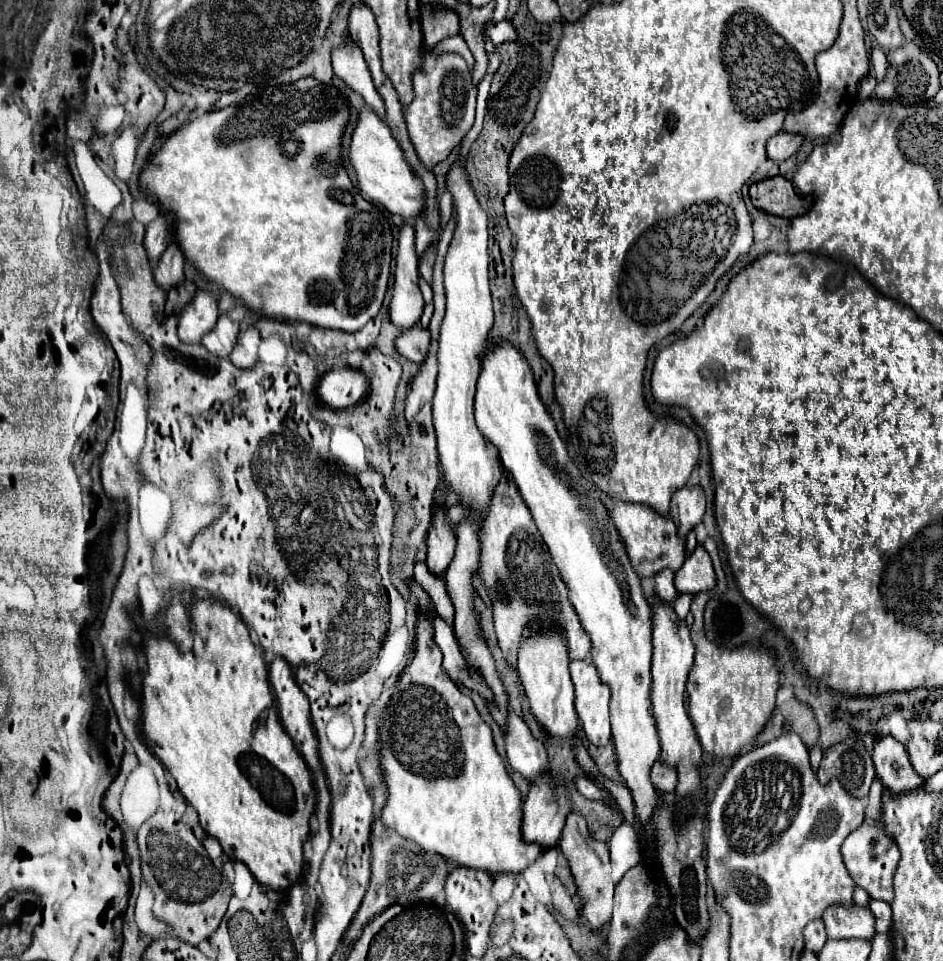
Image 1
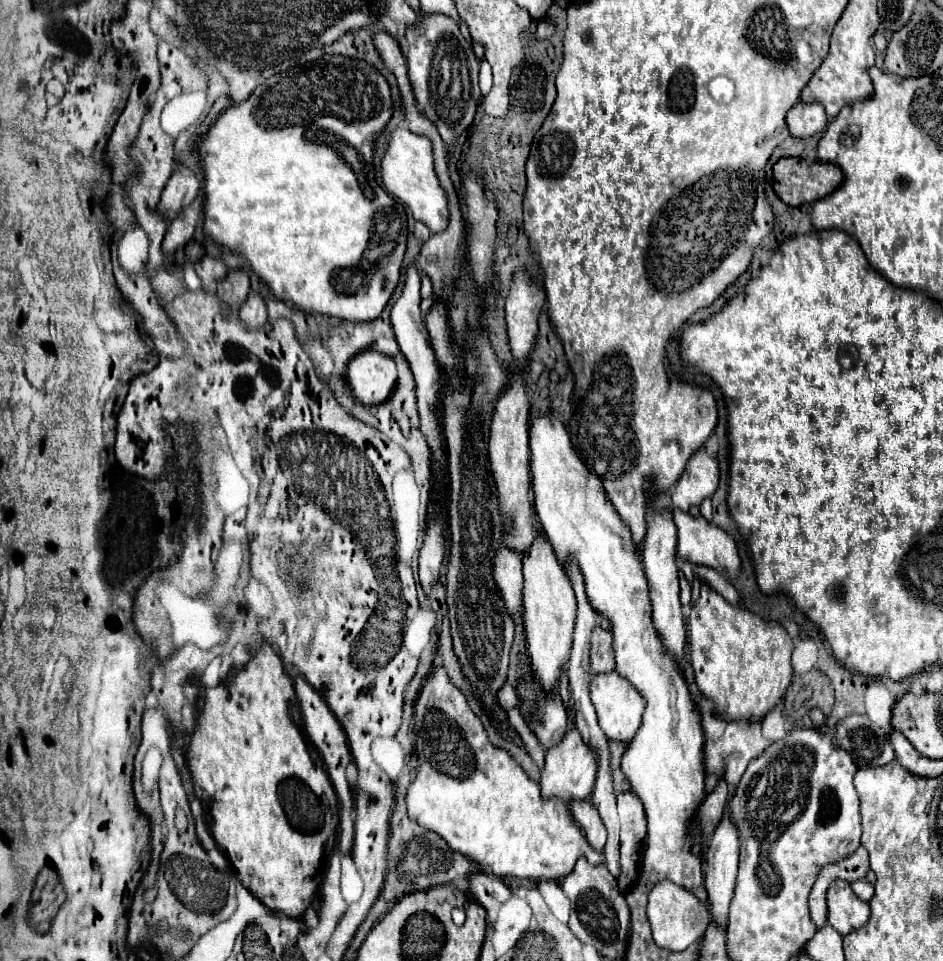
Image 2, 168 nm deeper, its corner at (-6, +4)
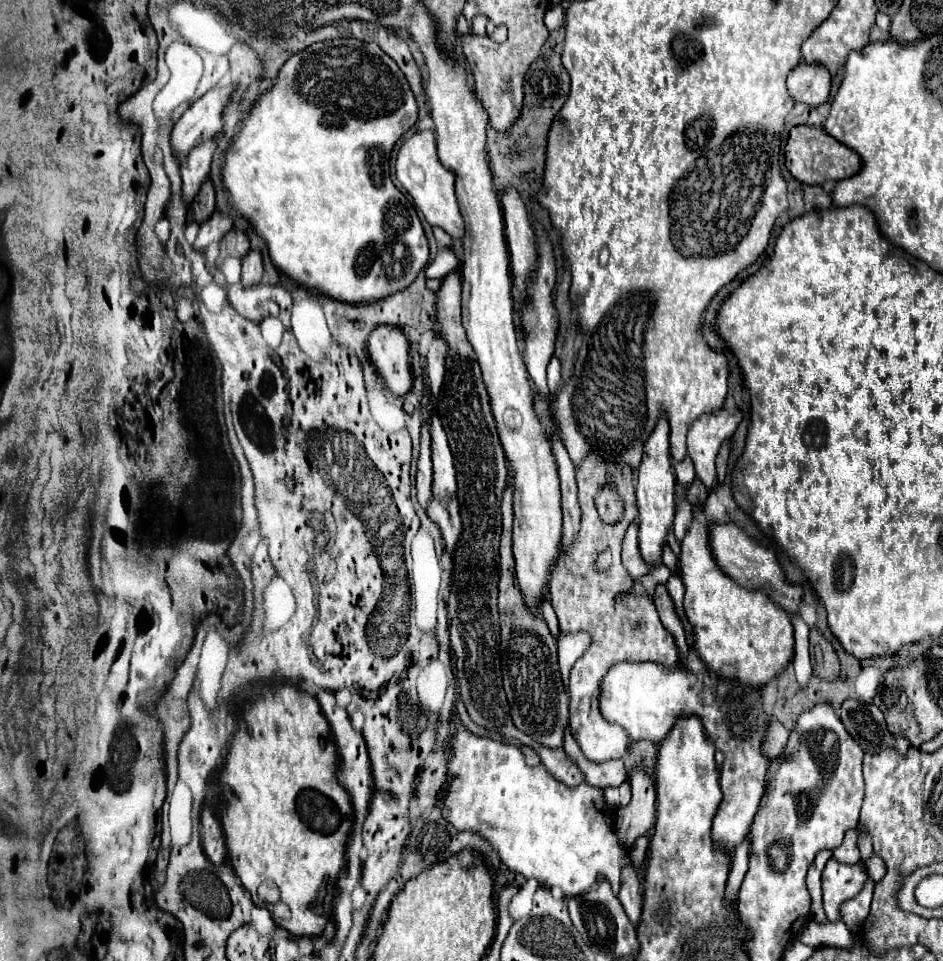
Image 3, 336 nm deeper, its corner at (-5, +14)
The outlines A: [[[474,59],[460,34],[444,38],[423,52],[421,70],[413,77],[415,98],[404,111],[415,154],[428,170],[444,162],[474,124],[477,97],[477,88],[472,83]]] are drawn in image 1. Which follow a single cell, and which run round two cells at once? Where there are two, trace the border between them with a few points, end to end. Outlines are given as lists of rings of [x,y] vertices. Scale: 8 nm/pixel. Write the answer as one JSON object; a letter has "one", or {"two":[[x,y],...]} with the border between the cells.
{"A":{"two":[[427,49],[433,56],[456,53],[471,71]]}}

